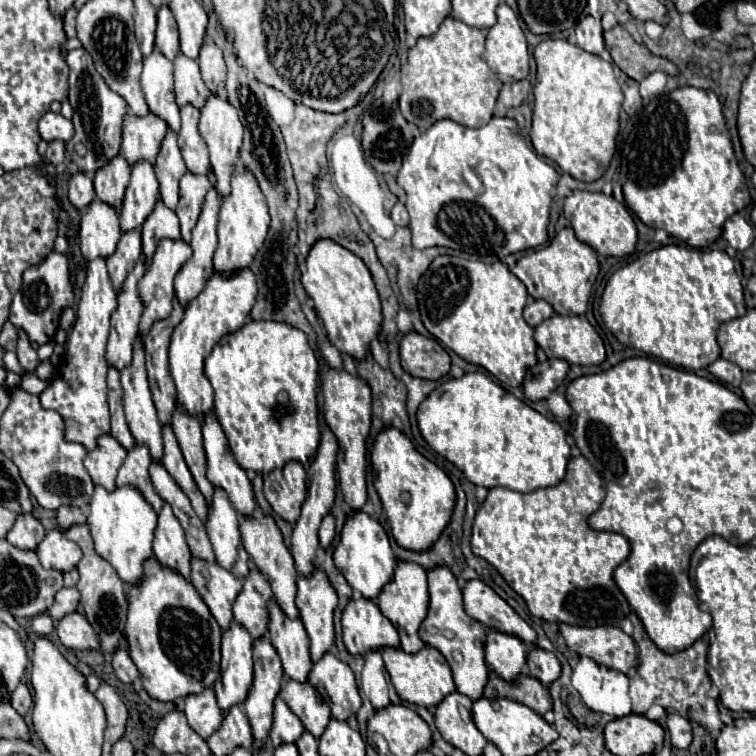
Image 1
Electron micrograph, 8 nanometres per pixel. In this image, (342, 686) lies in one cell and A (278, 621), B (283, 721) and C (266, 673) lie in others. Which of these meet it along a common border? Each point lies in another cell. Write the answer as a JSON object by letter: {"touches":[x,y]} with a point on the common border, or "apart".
{"A":{"touches":[309,670]},"B":"apart","C":"apart"}

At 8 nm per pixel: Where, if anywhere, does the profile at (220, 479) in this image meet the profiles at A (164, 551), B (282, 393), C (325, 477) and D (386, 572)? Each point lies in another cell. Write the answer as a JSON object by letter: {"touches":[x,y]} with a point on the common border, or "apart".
{"A":"apart","B":{"touches":[227,441]},"C":"apart","D":"apart"}

